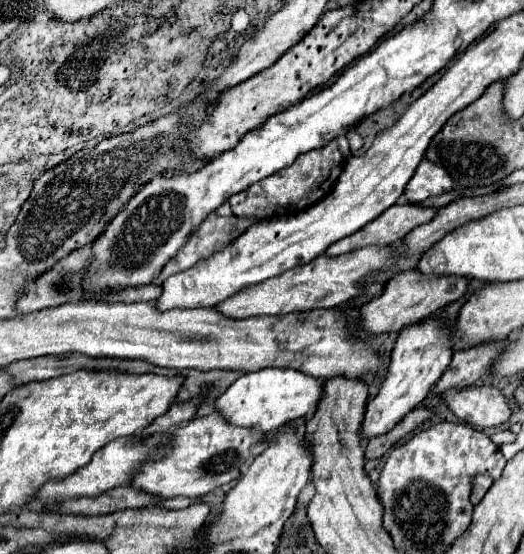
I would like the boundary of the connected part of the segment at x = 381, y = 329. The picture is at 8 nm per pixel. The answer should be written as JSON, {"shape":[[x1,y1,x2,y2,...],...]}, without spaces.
{"shape":[[418,269,396,273,394,279,390,279,384,285,384,291,380,293,380,297,376,297,374,301,368,301,360,309,362,327,368,333,390,333,390,331,398,333,404,325,420,321,430,313,438,311,440,307,444,307,446,303,460,299,468,291,470,281,472,279,464,279,464,277,434,277,434,275,420,273]]}

